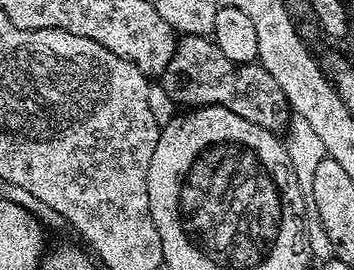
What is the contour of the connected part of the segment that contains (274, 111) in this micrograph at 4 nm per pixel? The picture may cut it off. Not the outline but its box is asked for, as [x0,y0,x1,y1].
[159,36,291,131]

